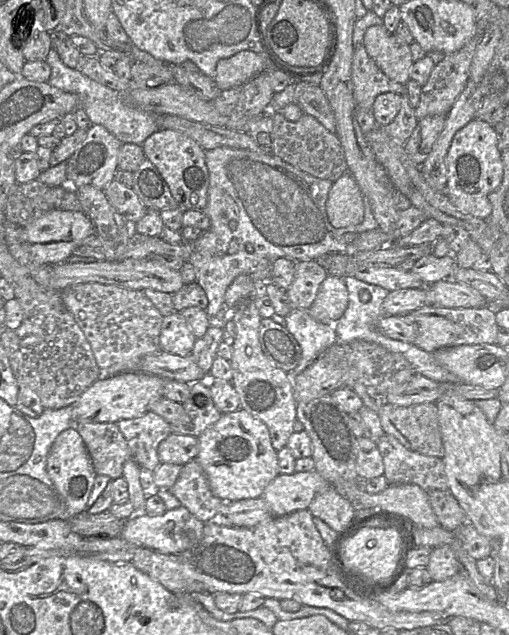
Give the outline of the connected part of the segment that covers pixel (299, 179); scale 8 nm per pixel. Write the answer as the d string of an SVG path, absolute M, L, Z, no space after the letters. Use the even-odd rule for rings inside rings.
M218 147L206 150L205 161L209 171L209 189L208 202L202 211L209 217L211 225L201 237L189 243L192 248L189 262L195 269L195 282L206 293L206 312L212 317L211 326L224 327L225 323L217 320L216 316L223 307L228 287L237 276L250 275L252 268L262 259L272 263L279 258L295 262L321 261L331 253L357 253L352 251L352 241L346 243L346 235L352 232L337 233L339 228L335 228L327 216L326 203L334 182L307 174L273 154L259 154L247 149ZM233 240L239 244L236 253L230 253L229 246Z

